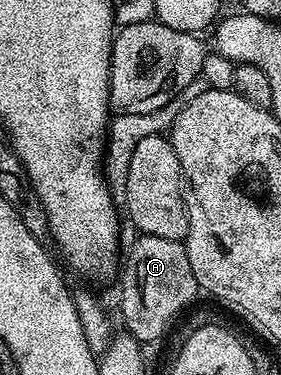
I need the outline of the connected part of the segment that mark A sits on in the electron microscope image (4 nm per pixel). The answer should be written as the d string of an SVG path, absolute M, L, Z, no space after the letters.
M143 234L135 237L134 243L125 251L124 265L122 270L122 322L124 325L125 333L130 334L139 344L147 344L146 342L154 342L166 329L170 326L170 321L193 300L197 294L200 294L200 287L196 279L194 279L194 273L192 272L192 264L188 264L188 256L186 255L186 248L182 242L176 240L160 240L160 236L148 236Z

